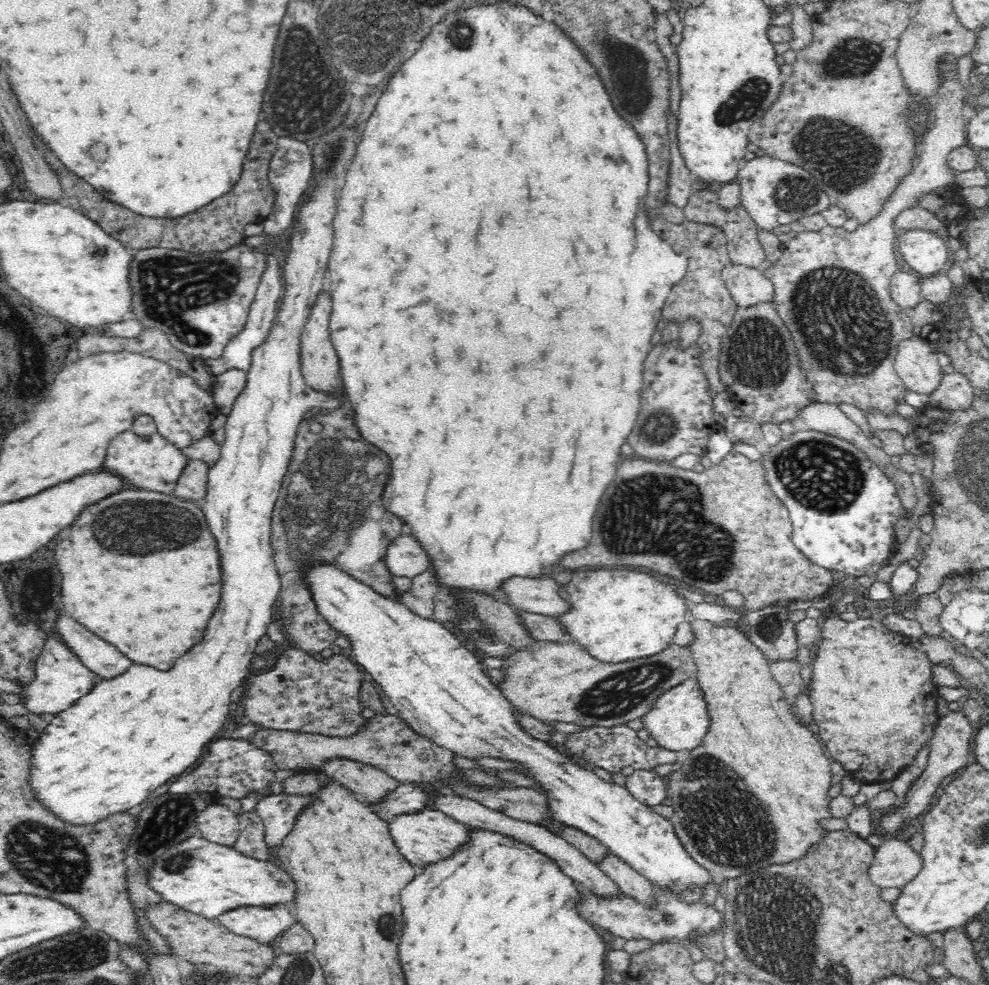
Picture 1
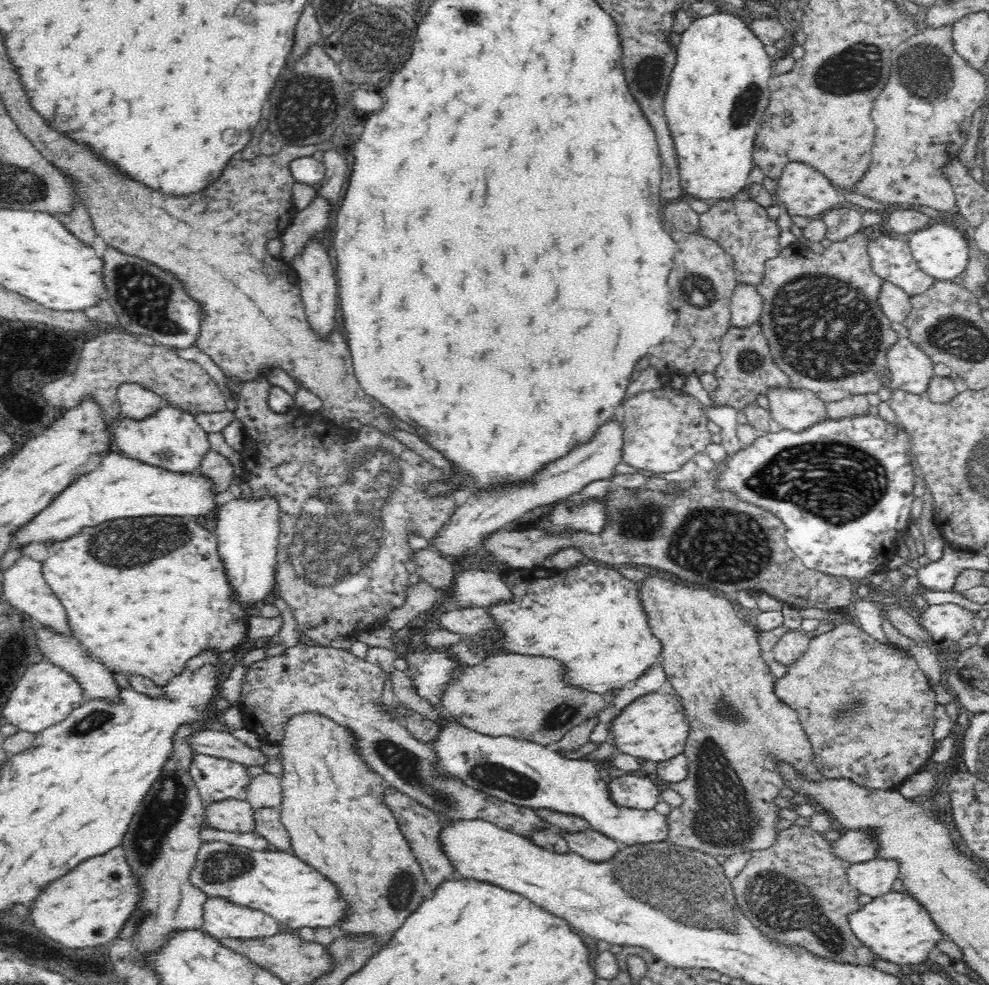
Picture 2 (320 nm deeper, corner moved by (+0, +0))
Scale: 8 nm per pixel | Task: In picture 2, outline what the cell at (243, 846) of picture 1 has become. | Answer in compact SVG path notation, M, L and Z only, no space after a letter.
M278 808L253 809L255 831L270 841L275 850L289 851L290 839Z

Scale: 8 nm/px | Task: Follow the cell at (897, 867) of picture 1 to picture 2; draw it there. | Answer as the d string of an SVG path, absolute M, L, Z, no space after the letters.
M890 857L851 863L846 872L850 884L871 898L890 892L899 873L900 861Z

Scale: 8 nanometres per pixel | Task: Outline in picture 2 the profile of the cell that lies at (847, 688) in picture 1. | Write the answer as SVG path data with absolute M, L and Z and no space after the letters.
M844 607L832 610L832 612L842 613L844 618L840 622L836 622L836 626L832 630L814 636L809 640L808 648L802 654L802 658L798 659L794 664L790 664L787 667L786 674L776 679L774 692L777 693L782 701L788 702L792 708L800 712L802 726L808 732L808 739L810 739L814 748L814 755L816 755L816 758L814 758L814 769L819 770L827 778L836 780L846 778L869 789L895 789L909 776L918 773L925 767L926 762L935 752L936 742L933 739L933 728L935 725L935 708L938 703L936 702L932 684L930 684L925 672L922 671L922 668L920 668L917 660L910 654L910 651L896 648L894 645L890 645L890 643L883 644L880 640L876 640L865 630L862 630L855 621L850 622L848 614L845 614L848 611L849 609Z

